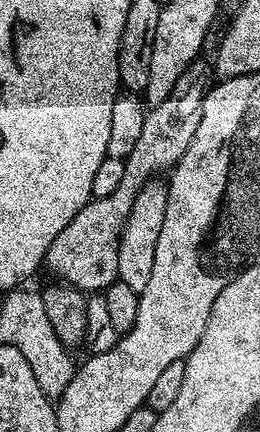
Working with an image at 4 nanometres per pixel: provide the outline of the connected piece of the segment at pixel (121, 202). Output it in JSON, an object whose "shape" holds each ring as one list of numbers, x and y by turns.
{"shape":[[197,60,178,76,178,84,174,84,174,92,158,106,153,106,144,115,142,124,142,136,138,139,138,144,130,151,130,156,124,159,122,168,122,181,118,188,110,192,110,196,93,198,54,236,54,244,50,244,48,257,46,259,46,270,52,274,57,274,61,283,73,286,85,292,103,292,108,289,108,285,118,279,118,252,120,251,120,237,124,231,126,220,130,216,130,208,134,208,134,200,142,193,144,187,153,181,160,173,171,171,173,166,182,160,186,148,190,148,190,140,194,140,194,132,198,132,198,123,202,121,202,108,204,107,204,98,208,95,210,81,208,82,208,72,210,76,209,63,204,60]]}

